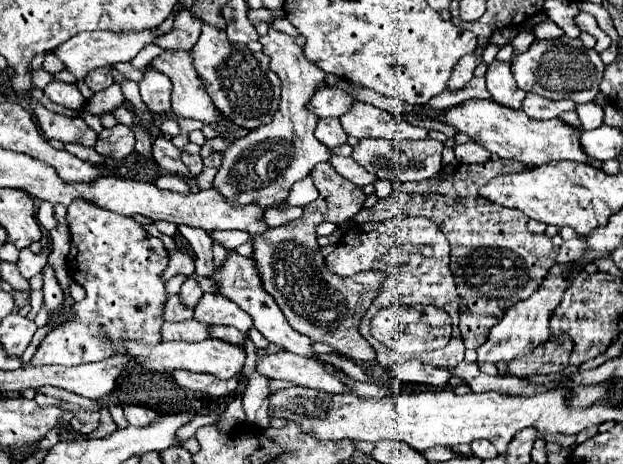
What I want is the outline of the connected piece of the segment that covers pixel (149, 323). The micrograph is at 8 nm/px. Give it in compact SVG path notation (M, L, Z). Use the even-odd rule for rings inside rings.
M75 200L73 204L69 204L67 224L71 232L71 250L67 254L67 270L69 270L69 276L85 288L87 296L73 306L75 316L71 322L65 322L63 326L51 330L41 340L37 352L31 358L31 364L23 364L25 368L43 366L43 364L97 362L97 360L109 358L111 354L123 354L125 348L121 342L125 340L137 340L145 344L155 344L161 340L161 324L165 322L163 308L167 302L165 280L161 278L161 274L165 272L167 262L169 262L169 254L163 242L147 234L133 218L117 216L85 200Z

